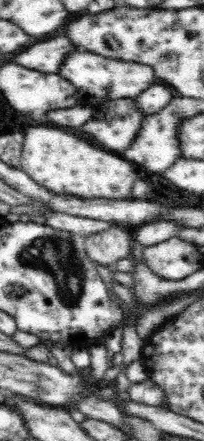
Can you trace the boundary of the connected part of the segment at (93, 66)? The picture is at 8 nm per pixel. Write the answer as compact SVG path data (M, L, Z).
M70 52L66 56L64 66L60 68L60 74L66 80L70 80L76 88L88 92L90 104L116 98L136 98L138 94L160 82L151 66L132 61L112 60L105 56L96 56L92 52Z

